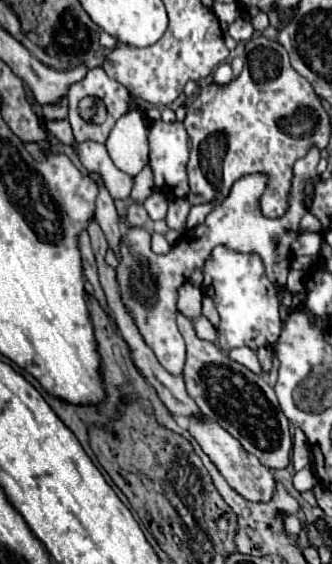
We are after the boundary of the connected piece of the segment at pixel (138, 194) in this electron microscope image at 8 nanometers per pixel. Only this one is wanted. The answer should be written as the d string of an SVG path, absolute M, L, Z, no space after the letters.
M145 165L145 169L135 177L135 185L133 185L133 191L131 191L131 199L137 201L137 203L143 203L153 191L155 191L153 171L149 169L149 165Z

